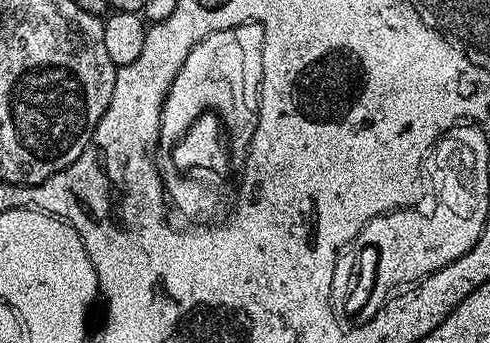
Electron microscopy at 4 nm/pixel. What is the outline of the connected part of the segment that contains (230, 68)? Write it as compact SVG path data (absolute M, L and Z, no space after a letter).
M252 22L252 28L247 28L245 24L236 27L221 28L212 32L208 36L194 45L186 62L182 64L178 74L171 82L171 88L165 93L163 110L160 111L160 132L157 143L170 150L184 136L186 130L206 111L213 111L221 119L221 125L226 131L227 144L229 146L229 159L233 164L243 164L246 161L249 142L256 135L260 124L259 113L250 108L251 101L248 99L244 89L244 79L250 76L251 68L254 68L254 84L259 87L264 76L264 28L260 24Z

